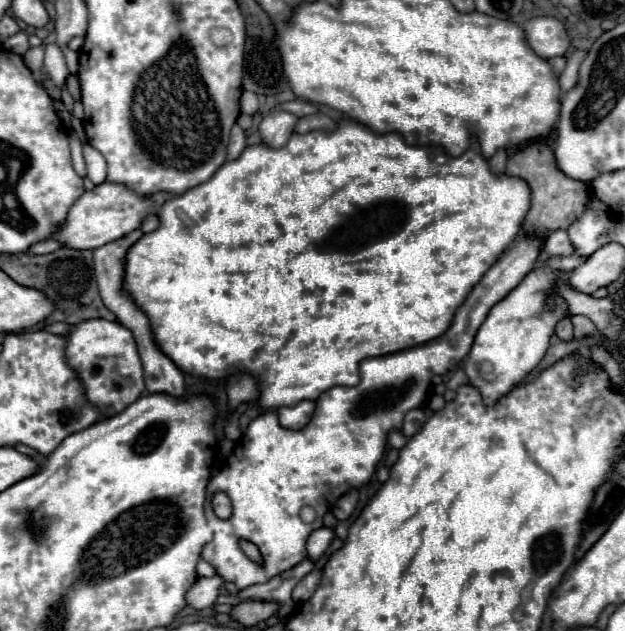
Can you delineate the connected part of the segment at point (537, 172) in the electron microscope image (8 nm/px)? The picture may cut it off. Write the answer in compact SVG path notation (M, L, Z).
M548 142L528 144L528 146L516 150L508 160L506 174L522 178L524 182L528 182L528 186L532 190L530 210L522 222L524 236L534 236L534 238L546 240L556 230L568 230L568 210L570 210L570 224L572 224L574 220L578 220L584 214L586 204L590 200L590 188L586 184L570 180L570 178L562 176L562 172L558 172L558 168L554 164L554 152L548 146Z

